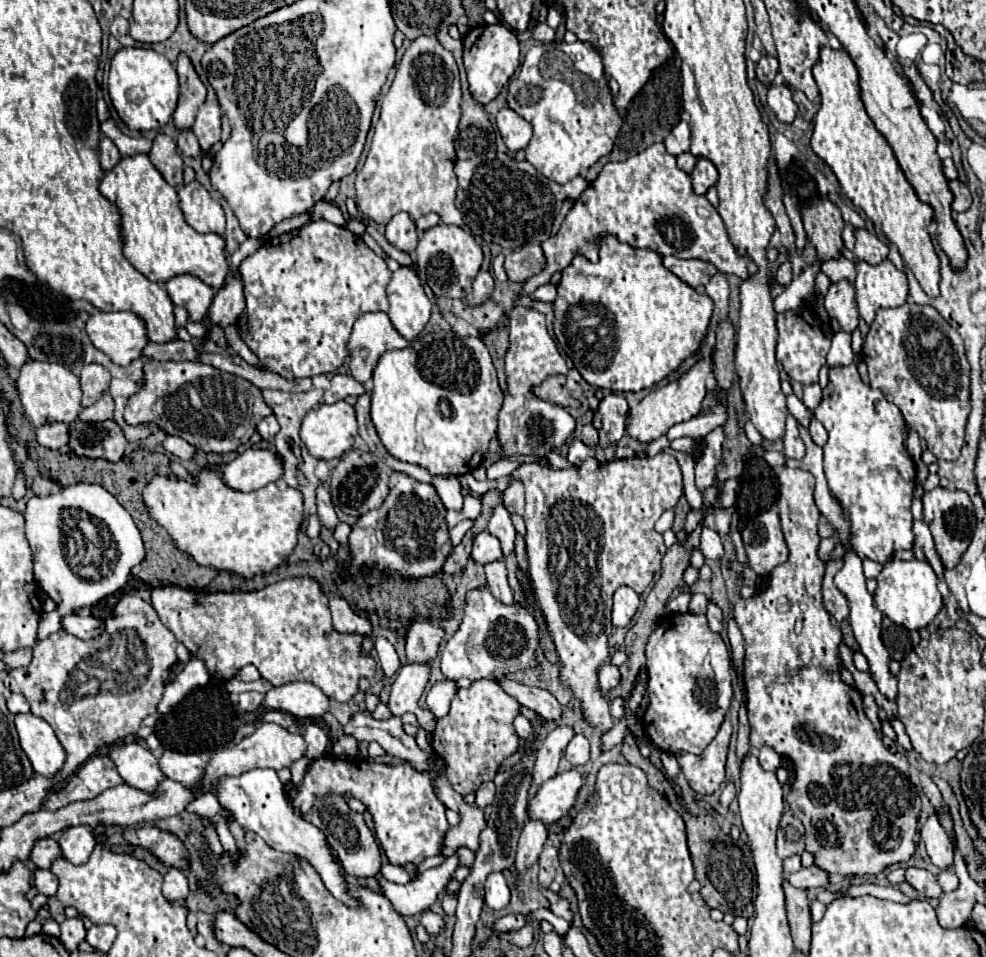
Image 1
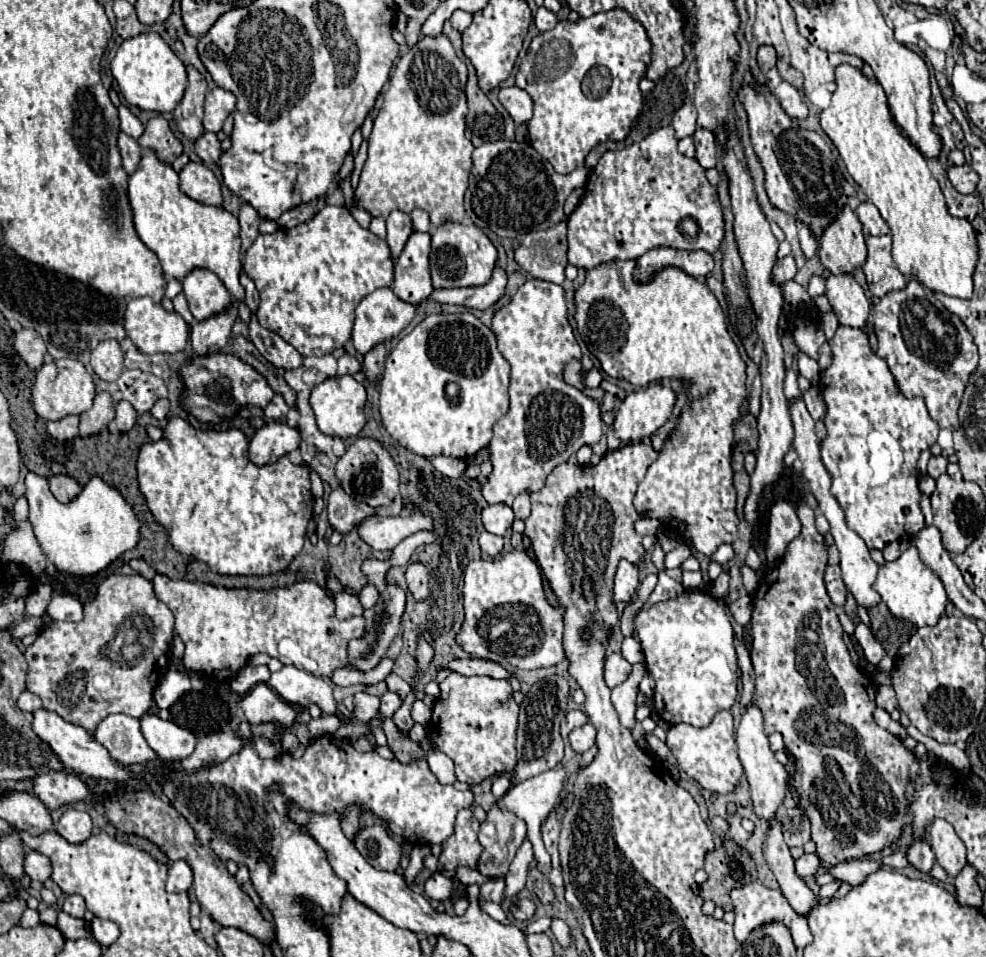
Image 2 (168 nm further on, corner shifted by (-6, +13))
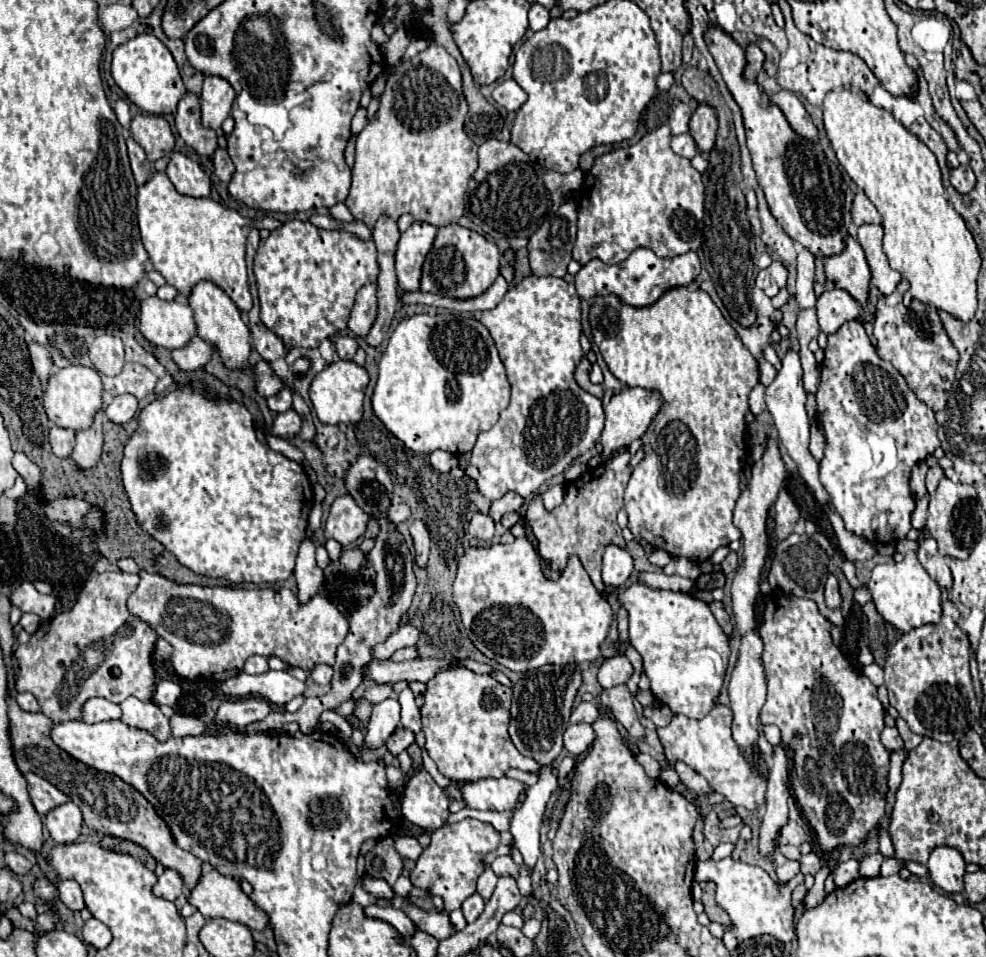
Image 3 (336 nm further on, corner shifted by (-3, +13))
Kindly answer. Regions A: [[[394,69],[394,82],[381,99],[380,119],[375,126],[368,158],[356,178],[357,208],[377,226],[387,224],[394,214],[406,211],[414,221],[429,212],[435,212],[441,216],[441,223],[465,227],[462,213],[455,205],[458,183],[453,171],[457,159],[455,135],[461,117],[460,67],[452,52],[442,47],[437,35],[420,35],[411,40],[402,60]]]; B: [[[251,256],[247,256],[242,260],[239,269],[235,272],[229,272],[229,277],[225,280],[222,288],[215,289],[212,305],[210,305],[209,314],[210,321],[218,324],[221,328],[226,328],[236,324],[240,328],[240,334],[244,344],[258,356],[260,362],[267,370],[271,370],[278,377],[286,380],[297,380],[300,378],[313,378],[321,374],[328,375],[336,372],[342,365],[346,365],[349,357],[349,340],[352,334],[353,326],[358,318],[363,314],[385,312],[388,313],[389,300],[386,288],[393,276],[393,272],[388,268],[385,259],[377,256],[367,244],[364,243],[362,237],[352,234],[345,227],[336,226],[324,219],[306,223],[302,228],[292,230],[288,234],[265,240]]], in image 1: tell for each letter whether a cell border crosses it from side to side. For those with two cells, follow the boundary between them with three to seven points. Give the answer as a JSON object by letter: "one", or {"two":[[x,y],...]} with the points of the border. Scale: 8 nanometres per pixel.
{"A":"one","B":{"two":[[239,269],[243,282],[244,306],[241,314],[236,319],[236,323]]}}

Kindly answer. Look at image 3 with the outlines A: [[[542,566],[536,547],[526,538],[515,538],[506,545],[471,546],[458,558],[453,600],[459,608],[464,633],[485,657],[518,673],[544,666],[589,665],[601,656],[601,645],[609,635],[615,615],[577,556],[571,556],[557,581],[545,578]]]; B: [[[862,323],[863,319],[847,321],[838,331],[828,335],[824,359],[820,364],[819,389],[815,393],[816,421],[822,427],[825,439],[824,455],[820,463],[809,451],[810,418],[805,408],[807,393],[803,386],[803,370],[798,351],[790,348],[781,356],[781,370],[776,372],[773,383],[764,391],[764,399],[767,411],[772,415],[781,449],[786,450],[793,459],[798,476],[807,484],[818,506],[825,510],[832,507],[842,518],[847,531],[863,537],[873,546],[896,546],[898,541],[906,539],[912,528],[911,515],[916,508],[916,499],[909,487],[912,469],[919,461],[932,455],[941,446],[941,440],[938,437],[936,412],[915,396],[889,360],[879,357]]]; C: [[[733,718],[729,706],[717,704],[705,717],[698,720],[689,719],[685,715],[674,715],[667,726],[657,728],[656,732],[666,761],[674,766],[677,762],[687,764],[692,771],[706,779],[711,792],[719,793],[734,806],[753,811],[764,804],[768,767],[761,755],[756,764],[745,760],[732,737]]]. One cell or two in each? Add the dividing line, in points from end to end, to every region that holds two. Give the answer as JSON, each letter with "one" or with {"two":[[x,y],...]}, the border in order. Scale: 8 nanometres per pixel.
{"A":"one","B":{"two":[[820,463],[820,483],[828,495],[832,506]]},"C":"one"}

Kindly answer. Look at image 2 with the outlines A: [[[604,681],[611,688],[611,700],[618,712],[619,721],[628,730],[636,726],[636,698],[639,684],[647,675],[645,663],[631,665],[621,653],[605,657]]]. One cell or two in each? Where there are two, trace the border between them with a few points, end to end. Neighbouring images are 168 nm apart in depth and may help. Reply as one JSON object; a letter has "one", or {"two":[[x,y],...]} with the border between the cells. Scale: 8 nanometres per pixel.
{"A":{"two":[[633,666],[627,677],[621,683],[611,688]]}}

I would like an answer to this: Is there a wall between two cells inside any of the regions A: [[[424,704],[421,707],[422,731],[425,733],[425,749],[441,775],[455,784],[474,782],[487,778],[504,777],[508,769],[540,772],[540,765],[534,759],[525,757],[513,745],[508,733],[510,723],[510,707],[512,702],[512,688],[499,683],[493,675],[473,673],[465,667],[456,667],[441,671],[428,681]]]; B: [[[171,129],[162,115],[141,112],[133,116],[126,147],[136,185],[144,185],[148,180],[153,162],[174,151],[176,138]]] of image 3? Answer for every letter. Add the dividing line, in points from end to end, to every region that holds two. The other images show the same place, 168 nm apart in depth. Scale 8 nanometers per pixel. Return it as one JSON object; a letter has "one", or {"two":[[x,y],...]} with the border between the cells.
{"A":"one","B":{"two":[[128,135],[140,146],[145,156],[152,162]]}}

